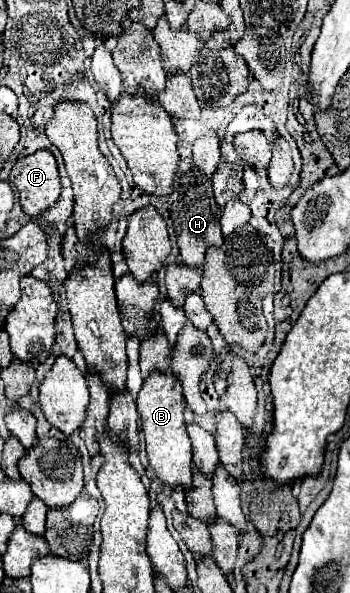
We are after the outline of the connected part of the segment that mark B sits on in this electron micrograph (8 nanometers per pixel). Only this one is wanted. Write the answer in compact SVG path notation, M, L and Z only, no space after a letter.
M151 373L143 381L143 389L137 397L137 411L141 417L141 429L147 441L149 465L153 467L157 479L167 487L181 487L191 491L193 485L193 463L191 463L191 441L187 435L187 425L183 419L185 399L181 393L181 383L171 373Z

